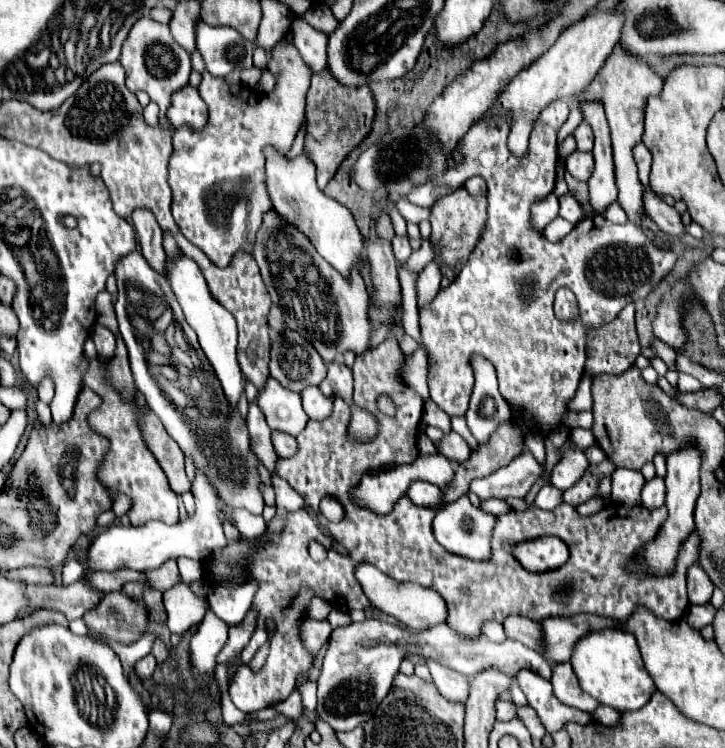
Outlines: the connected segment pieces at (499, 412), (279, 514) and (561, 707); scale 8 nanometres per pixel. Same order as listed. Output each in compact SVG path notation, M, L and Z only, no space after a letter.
M480 356L472 358L472 366L476 384L466 412L466 422L474 438L480 444L486 444L486 440L490 440L490 432L494 432L502 420L512 420L512 410L498 392L494 366Z
M272 474L272 484L276 490L276 516L268 524L268 530L270 535L279 536L282 532L282 524L286 524L286 512L294 512L302 508L304 500L294 492L294 488L290 488L290 484L280 480L278 474Z
M520 670L516 674L518 684L522 688L522 692L526 694L530 706L538 712L542 724L546 726L548 732L556 732L562 730L564 724L568 722L578 722L578 724L588 724L592 722L588 712L582 712L578 708L570 708L568 704L562 704L550 688L550 682L544 680L542 676L538 676L532 670Z

